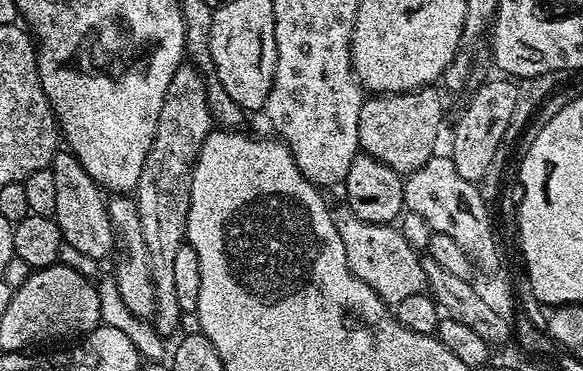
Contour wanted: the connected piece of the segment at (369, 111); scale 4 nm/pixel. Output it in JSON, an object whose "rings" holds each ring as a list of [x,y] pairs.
{"rings":[[[436,86],[416,88],[413,92],[390,92],[372,94],[365,99],[362,114],[358,116],[358,138],[363,155],[373,156],[395,172],[407,174],[418,170],[437,151],[436,143],[440,140],[440,123],[444,120],[444,104],[440,101],[441,89]]]}

